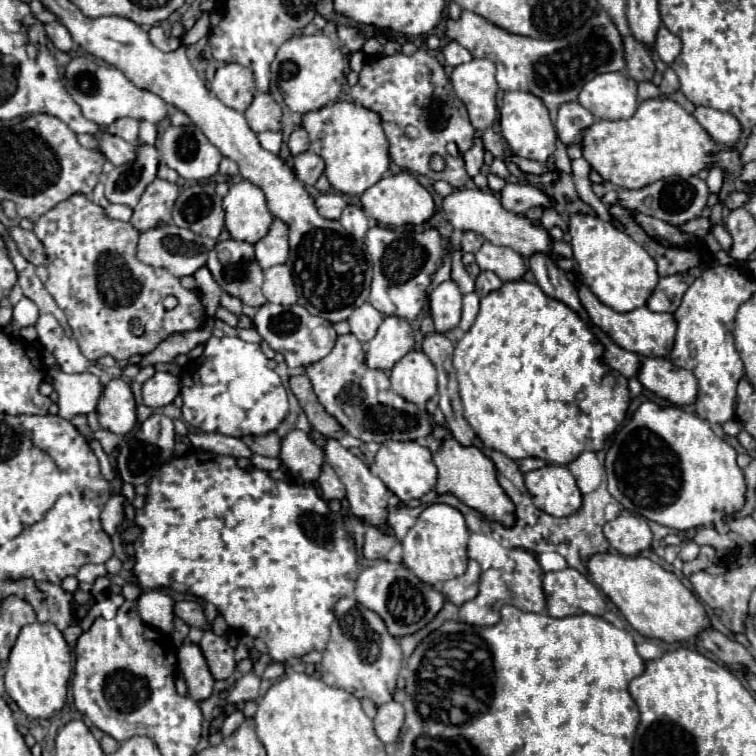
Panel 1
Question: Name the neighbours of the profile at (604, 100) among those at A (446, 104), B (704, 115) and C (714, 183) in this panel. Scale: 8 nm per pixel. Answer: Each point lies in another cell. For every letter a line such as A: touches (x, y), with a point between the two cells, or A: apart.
A: apart
B: apart
C: apart

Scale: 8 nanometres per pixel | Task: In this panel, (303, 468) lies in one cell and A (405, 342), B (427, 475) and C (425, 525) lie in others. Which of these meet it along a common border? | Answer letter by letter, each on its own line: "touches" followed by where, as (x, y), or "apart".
A: apart
B: apart
C: apart

